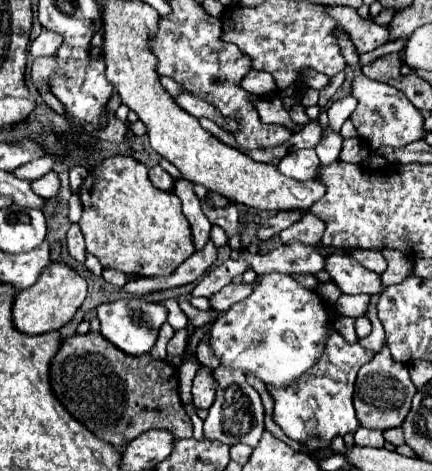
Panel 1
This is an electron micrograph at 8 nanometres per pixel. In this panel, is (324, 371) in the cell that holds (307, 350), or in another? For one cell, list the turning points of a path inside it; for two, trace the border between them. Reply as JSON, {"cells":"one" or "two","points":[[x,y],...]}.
{"cells":"two","points":[[267,386],[281,389],[292,387],[293,384],[299,383],[299,380],[322,359],[323,354],[326,353],[327,340],[334,335],[334,331]]}

